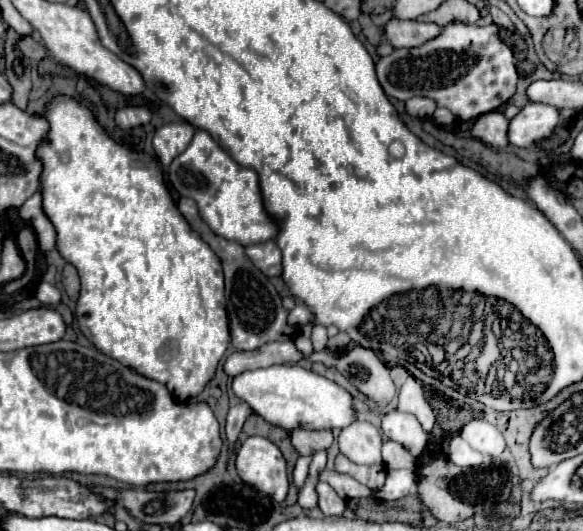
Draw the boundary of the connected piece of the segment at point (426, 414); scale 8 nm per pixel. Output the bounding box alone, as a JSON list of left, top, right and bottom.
[397,375,437,431]

